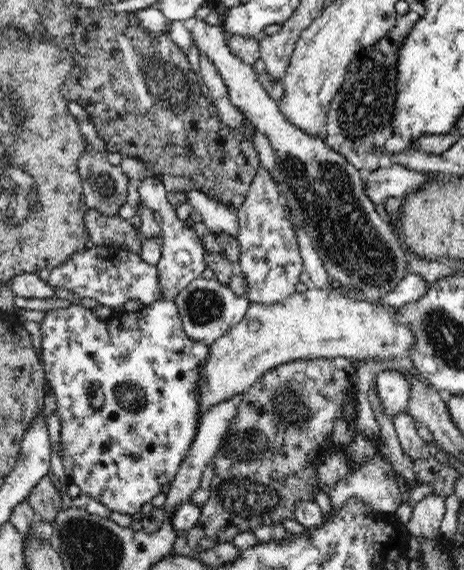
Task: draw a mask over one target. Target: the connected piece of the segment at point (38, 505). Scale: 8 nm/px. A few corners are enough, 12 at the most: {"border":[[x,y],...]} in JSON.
{"border":[[49,478],[39,480],[28,503],[43,521],[62,510],[60,493]]}

